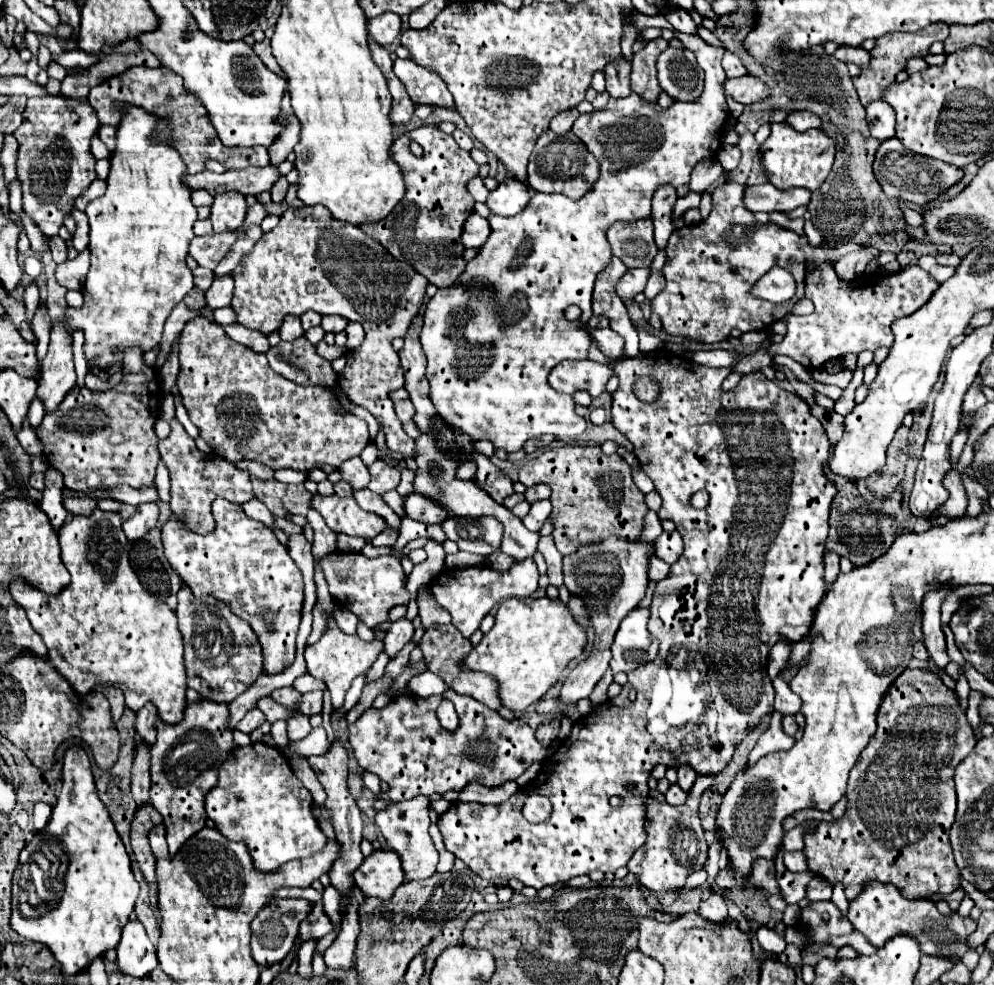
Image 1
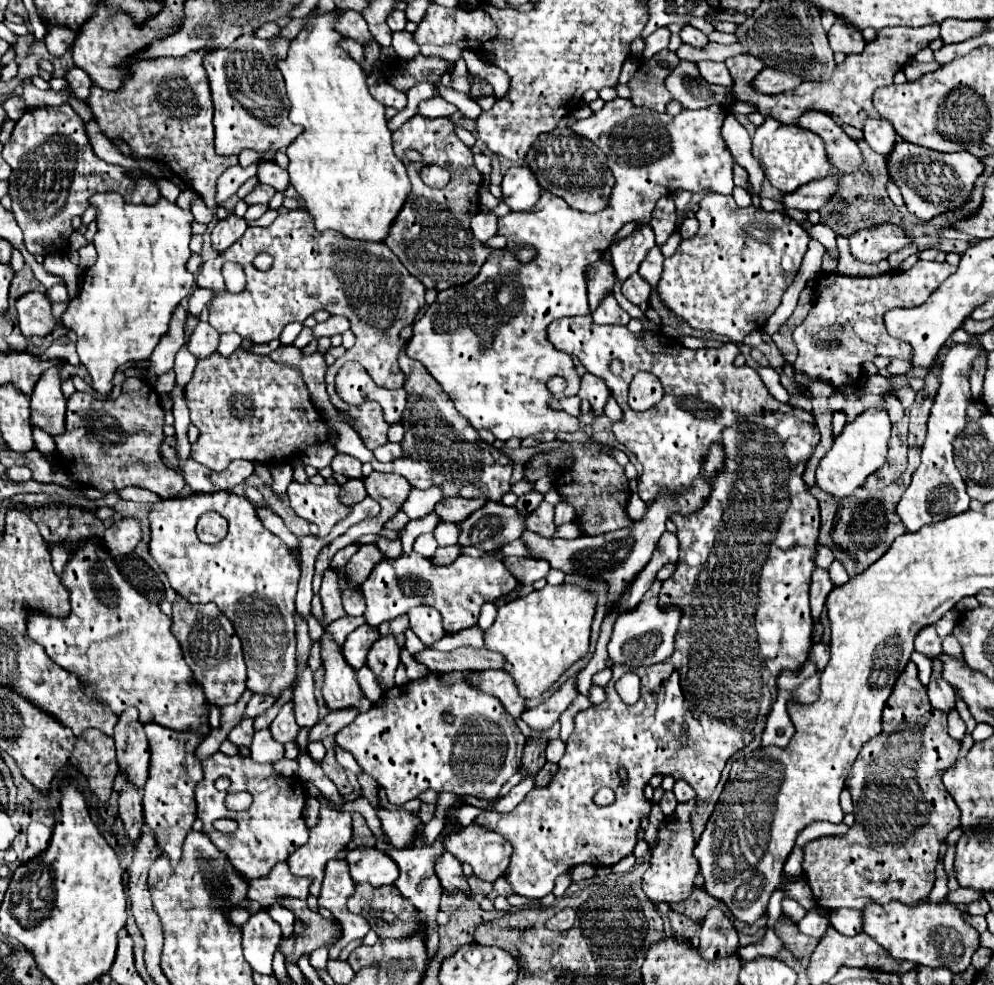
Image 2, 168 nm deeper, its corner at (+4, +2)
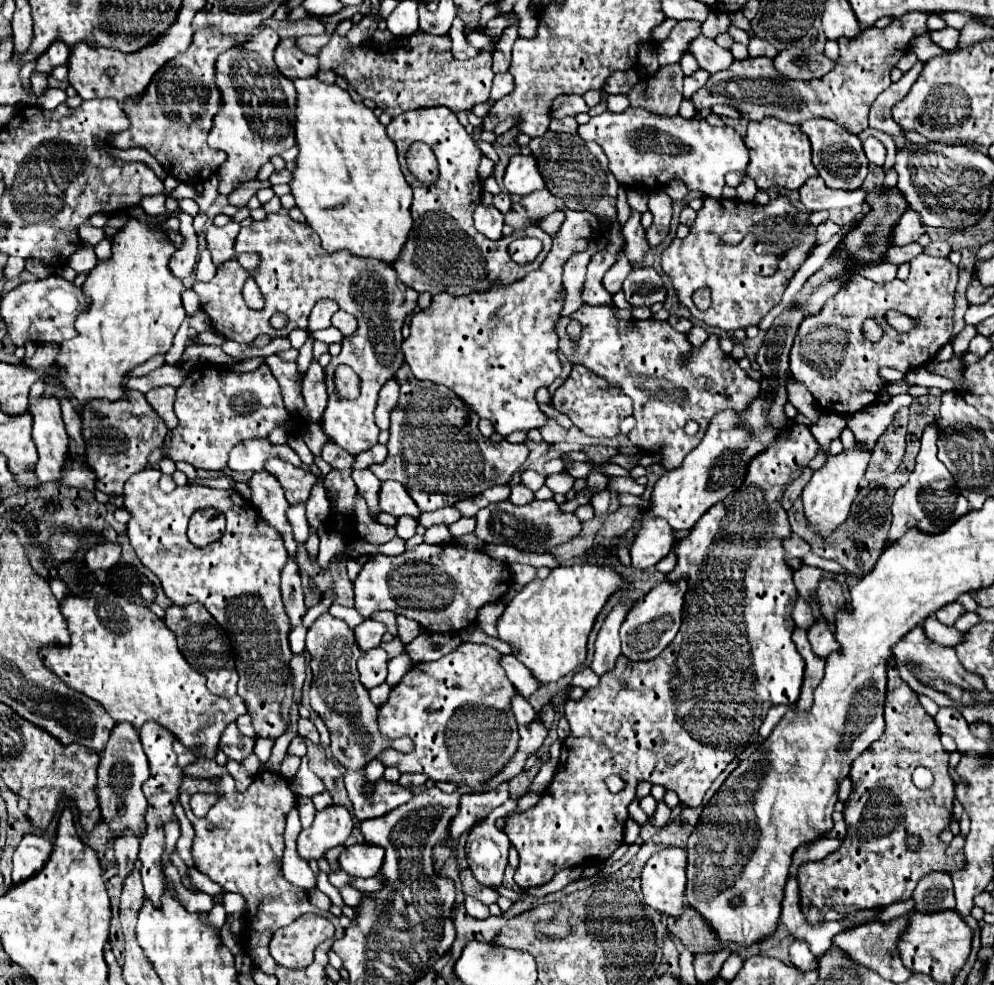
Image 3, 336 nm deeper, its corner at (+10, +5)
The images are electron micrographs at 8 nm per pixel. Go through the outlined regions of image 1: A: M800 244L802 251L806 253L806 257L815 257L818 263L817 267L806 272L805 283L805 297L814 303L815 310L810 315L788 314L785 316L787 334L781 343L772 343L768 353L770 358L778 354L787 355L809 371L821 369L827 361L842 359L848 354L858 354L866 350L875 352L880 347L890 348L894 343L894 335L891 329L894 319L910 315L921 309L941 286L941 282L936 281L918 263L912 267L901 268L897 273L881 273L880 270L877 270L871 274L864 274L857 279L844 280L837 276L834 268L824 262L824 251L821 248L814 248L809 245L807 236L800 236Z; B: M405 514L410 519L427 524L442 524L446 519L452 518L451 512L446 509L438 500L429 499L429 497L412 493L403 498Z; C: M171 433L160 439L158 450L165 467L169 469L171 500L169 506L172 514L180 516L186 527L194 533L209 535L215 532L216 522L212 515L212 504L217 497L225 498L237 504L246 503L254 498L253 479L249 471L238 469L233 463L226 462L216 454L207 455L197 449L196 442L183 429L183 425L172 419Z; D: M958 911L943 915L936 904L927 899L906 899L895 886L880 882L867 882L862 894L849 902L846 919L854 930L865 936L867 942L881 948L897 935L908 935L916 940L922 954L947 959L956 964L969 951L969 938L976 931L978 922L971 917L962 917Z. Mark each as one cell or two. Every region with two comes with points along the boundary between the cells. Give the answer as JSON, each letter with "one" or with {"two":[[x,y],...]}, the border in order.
{"A":"one","B":"one","C":"one","D":"one"}

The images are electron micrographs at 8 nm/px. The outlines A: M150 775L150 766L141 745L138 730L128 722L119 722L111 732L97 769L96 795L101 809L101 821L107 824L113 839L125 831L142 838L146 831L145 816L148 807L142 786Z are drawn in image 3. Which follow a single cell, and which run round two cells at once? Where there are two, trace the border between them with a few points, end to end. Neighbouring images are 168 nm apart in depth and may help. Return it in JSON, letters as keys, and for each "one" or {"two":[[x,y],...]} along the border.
{"A":"one"}

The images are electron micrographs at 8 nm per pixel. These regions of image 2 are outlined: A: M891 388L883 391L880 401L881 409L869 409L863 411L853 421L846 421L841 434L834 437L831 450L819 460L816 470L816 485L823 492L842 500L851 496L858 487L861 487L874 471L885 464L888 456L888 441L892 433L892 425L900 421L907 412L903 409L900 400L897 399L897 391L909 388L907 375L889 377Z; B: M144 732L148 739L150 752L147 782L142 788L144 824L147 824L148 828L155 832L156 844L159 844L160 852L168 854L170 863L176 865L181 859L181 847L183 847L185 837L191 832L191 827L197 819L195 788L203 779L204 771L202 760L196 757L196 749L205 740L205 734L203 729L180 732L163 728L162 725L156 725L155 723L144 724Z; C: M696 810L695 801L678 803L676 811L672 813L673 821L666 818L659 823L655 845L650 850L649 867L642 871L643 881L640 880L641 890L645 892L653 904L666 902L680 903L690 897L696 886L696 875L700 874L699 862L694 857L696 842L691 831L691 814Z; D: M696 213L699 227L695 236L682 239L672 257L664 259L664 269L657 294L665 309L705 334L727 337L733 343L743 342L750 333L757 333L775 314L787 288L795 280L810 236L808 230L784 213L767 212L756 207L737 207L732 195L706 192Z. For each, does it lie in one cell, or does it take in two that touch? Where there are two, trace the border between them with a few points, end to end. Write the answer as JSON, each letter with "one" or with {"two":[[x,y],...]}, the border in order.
{"A":{"two":[[896,397],[889,396],[882,406],[892,424]]},"B":"one","C":"one","D":"one"}

